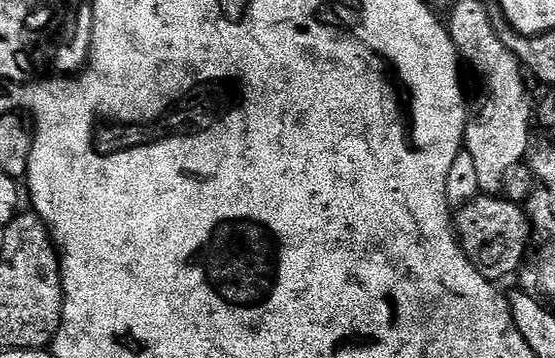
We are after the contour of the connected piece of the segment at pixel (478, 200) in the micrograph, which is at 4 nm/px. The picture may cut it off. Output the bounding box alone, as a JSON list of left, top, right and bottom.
[452,194,532,282]

